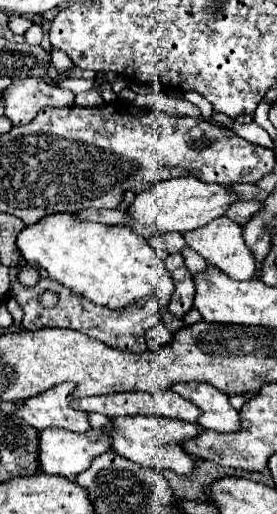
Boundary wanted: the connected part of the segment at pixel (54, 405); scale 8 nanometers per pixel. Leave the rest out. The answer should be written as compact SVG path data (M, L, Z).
M64 382L60 386L50 388L48 392L38 394L36 398L28 398L28 400L18 404L16 416L22 418L24 422L28 422L28 426L34 426L36 430L44 430L44 428L52 428L54 426L54 428L62 428L62 430L68 430L68 432L88 432L90 430L88 414L82 412L82 410L74 410L70 406L72 390L74 390L74 384L72 382Z

